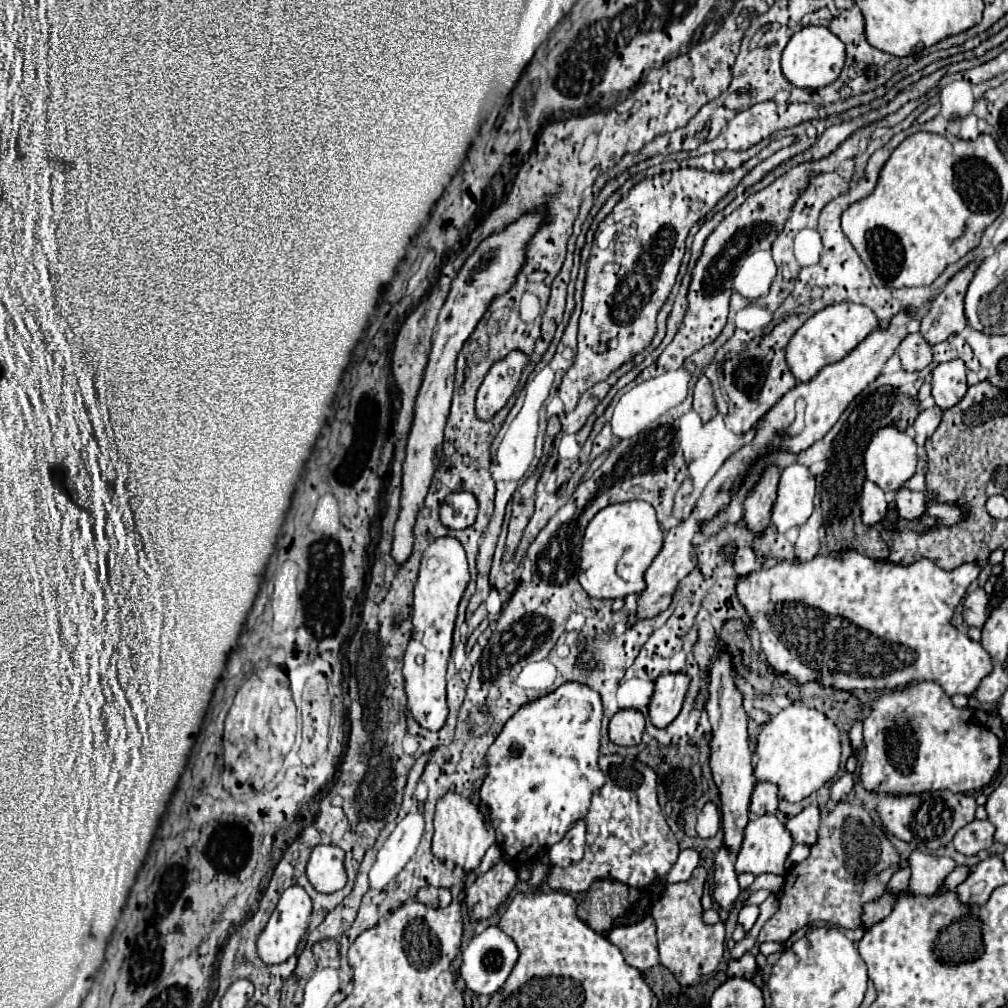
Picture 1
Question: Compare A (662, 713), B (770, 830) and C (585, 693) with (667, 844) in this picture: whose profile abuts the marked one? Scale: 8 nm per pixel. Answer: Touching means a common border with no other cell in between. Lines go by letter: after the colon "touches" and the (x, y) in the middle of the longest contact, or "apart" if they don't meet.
A: apart
B: apart
C: touches (599, 788)

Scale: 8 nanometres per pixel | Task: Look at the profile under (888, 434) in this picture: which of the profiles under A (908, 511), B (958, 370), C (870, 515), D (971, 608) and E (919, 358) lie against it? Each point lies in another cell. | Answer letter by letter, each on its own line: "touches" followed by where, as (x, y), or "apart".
A: touches (896, 493)
B: apart
C: touches (880, 488)
D: apart
E: apart

